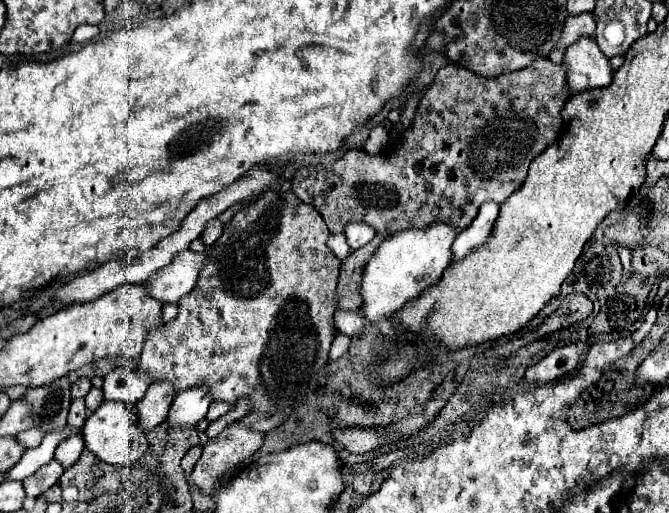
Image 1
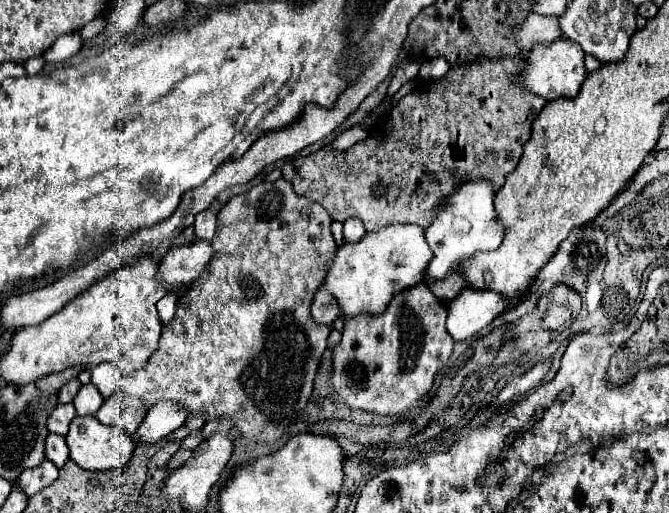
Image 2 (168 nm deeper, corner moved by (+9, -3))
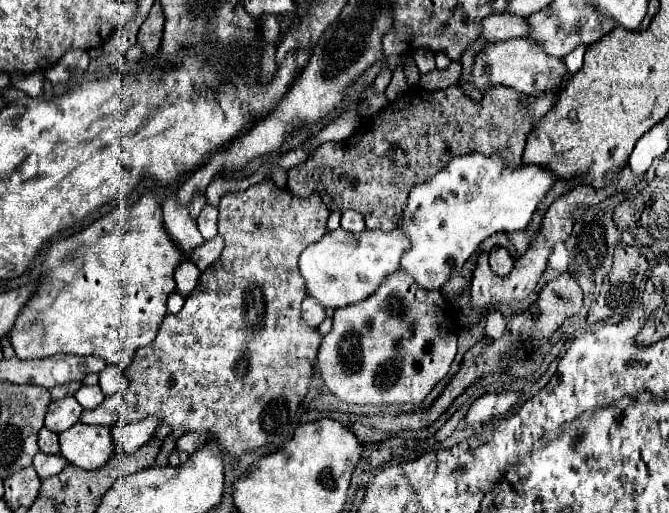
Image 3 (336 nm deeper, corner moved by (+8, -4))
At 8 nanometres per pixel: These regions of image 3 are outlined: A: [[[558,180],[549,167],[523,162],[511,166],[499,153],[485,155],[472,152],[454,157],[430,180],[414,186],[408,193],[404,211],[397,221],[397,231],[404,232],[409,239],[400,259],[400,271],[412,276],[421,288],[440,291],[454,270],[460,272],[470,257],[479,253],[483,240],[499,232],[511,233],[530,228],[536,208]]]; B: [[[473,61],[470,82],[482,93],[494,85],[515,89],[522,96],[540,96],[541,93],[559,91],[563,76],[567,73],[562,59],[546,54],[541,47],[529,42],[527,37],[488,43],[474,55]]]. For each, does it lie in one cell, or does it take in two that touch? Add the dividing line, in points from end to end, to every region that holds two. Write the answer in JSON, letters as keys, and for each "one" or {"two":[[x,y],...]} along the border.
{"A":"one","B":"one"}

